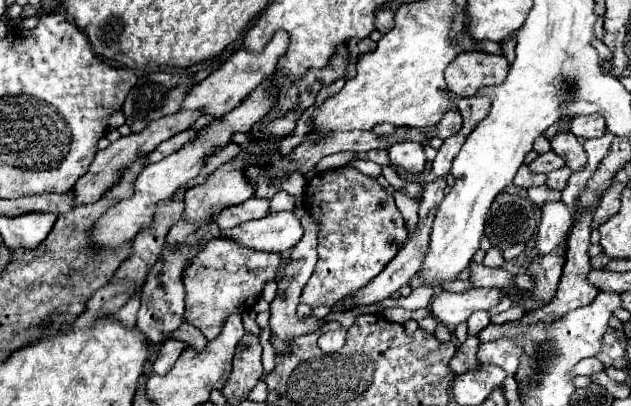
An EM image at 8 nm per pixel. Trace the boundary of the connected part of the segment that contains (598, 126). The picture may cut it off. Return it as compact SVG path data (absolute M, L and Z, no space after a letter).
M586 115L586 117L576 117L572 121L572 129L570 129L576 137L584 137L584 139L598 139L606 133L606 121L602 115Z

